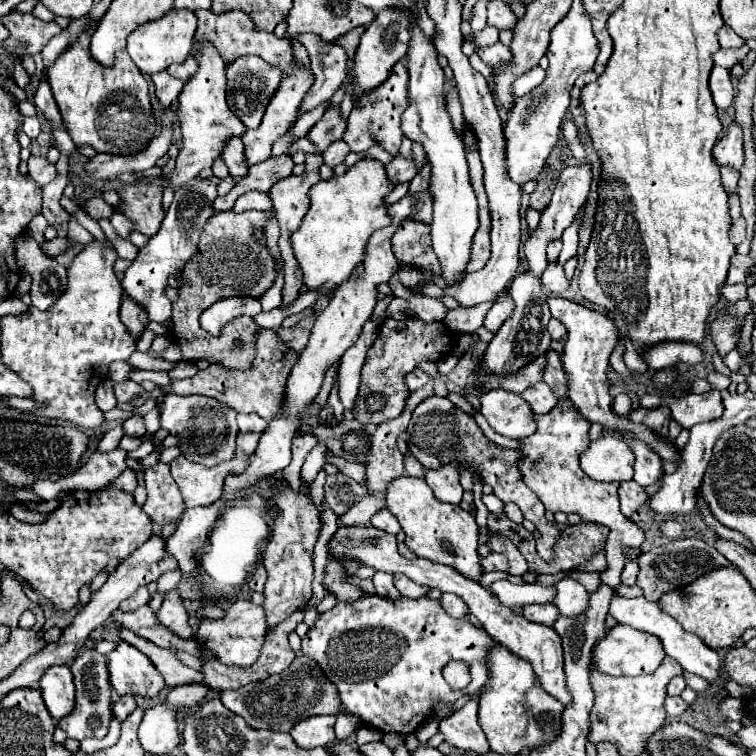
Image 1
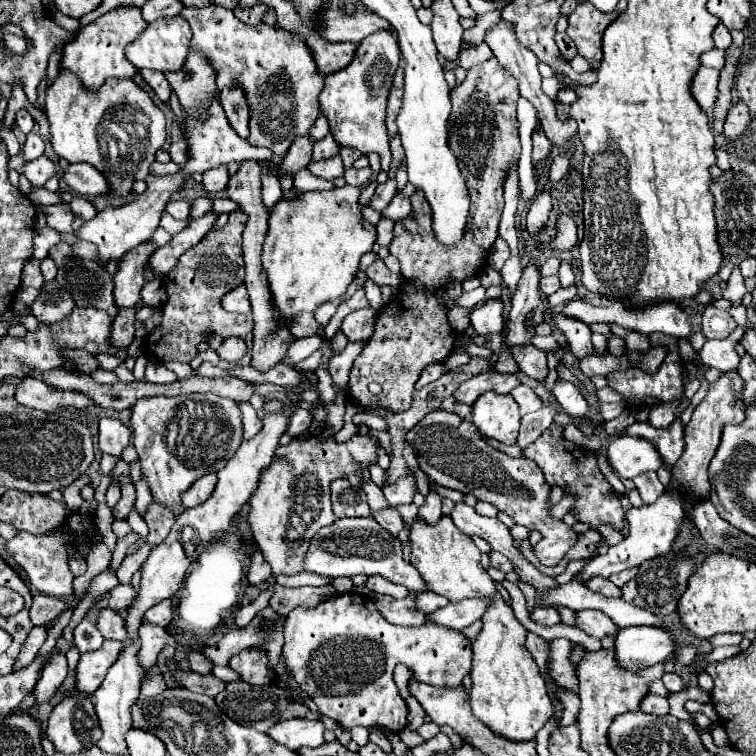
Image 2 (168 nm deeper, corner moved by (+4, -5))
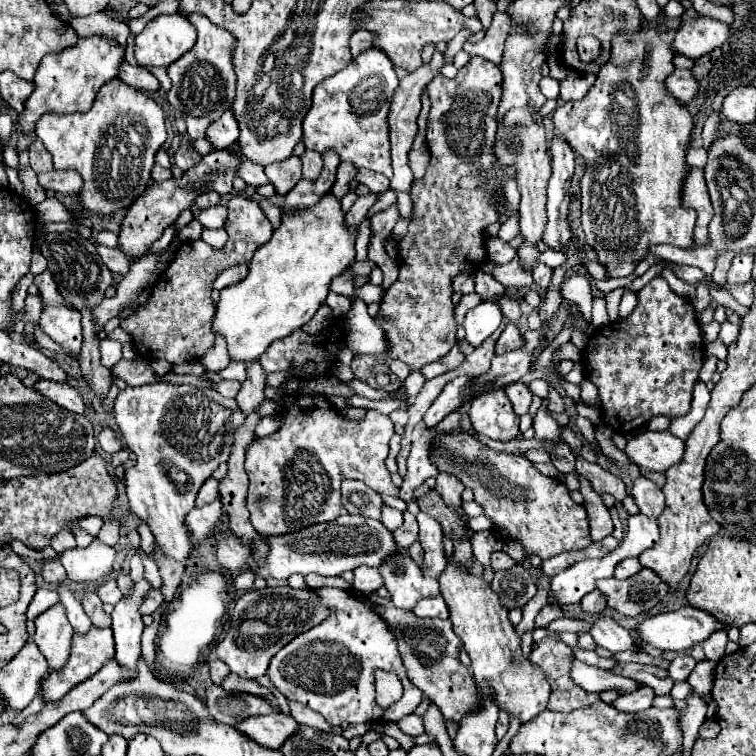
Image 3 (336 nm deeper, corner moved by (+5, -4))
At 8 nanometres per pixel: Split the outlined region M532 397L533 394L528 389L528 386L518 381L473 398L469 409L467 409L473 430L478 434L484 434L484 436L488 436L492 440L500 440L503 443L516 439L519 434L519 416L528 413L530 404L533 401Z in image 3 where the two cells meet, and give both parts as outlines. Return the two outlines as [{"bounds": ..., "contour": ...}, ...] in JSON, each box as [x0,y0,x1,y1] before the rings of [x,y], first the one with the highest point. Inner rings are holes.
[{"bounds":[503,381,533,417],"contour":[[[518,381],[508,384],[508,386],[503,387],[503,389],[510,403],[512,403],[515,414],[518,415],[518,417],[527,414],[531,406],[530,404],[532,404],[533,401],[533,394],[530,392],[530,389],[528,389],[528,386]]]},{"bounds":[467,388,519,442],"contour":[[[503,388],[473,398],[467,414],[473,430],[492,440],[510,442],[519,434],[519,417]]]}]

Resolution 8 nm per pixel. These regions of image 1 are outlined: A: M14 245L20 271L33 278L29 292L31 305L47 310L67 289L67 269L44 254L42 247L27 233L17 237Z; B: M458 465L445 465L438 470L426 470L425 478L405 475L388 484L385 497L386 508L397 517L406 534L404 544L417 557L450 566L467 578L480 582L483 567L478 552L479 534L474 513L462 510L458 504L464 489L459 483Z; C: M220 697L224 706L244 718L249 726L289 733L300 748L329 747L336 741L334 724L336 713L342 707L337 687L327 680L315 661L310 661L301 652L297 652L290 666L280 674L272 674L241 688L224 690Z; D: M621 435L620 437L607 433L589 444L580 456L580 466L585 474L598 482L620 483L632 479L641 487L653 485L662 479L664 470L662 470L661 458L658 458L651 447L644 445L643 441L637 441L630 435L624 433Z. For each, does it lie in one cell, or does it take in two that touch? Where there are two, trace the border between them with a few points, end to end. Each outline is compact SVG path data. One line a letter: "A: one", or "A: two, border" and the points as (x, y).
A: one
B: two, border (424, 478), (433, 496), (438, 501), (457, 505)
C: two, border (335, 715), (320, 714), (305, 717), (299, 720), (287, 732)
D: two, border (621, 436), (634, 454), (632, 479)

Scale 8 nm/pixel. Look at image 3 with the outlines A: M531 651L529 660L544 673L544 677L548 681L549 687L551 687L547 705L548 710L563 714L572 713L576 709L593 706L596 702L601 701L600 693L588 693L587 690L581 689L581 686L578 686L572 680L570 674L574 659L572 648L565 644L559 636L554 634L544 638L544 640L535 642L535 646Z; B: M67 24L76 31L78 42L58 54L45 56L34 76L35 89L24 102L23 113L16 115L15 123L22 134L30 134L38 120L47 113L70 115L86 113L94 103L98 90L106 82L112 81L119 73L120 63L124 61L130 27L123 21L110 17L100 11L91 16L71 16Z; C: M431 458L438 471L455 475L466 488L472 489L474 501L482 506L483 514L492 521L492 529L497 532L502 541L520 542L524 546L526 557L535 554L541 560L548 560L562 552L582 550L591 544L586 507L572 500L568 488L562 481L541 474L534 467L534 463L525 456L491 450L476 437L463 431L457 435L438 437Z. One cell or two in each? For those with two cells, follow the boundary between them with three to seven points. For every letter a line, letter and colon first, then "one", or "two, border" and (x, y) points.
A: one
B: two, border (79, 37), (97, 34), (104, 35), (113, 39), (124, 50)
C: one

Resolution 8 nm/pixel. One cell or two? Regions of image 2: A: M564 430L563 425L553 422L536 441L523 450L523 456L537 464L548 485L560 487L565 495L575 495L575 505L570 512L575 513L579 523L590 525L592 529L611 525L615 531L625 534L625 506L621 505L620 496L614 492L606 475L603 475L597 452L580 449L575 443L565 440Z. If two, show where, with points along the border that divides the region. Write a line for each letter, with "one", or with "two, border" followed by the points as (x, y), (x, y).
A: one

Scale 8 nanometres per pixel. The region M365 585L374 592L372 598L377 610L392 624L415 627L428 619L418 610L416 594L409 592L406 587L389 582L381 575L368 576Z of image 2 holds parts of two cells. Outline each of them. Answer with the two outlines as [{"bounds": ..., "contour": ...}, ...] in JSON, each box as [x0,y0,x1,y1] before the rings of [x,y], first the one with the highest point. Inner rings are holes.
[{"bounds":[365,575,410,599],"contour":[[[381,575],[368,576],[365,585],[374,594],[388,595],[389,597],[394,597],[394,599],[404,599],[410,595],[406,587],[389,582],[389,579],[385,579]]]},{"bounds":[372,592,428,626],"contour":[[[410,592],[410,595],[404,599],[394,599],[394,597],[381,594],[374,594],[372,598],[377,610],[394,625],[421,626],[428,619],[428,616],[418,610],[414,592]]]}]

